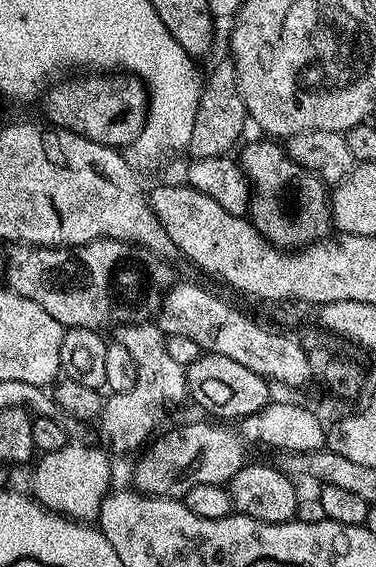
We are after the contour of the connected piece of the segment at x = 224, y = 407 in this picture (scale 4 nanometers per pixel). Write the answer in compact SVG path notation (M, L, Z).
M206 352L195 363L188 365L185 370L185 381L189 383L188 395L191 400L209 408L208 415L221 422L240 421L264 408L271 400L270 381L247 370L247 366L239 366L239 362L223 358L214 352Z

